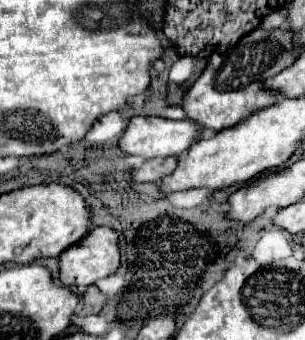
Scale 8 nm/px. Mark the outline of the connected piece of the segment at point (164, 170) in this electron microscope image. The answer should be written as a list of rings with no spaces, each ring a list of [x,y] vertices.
[[[176,156],[154,158],[154,160],[144,162],[140,168],[136,168],[132,172],[132,178],[136,182],[154,182],[154,184],[160,184],[162,178],[166,178],[166,176],[170,176],[170,172],[174,172],[176,164],[178,164]]]

